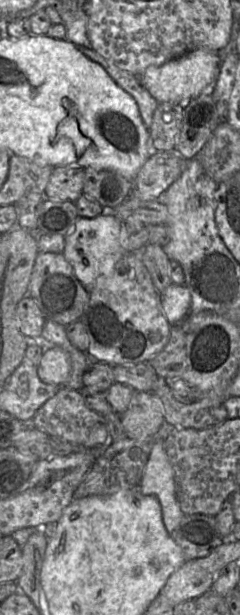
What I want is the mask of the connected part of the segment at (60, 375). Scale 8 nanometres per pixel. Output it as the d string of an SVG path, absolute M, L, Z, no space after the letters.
M54 346L44 350L36 369L43 383L63 386L71 373L71 359L64 349Z

